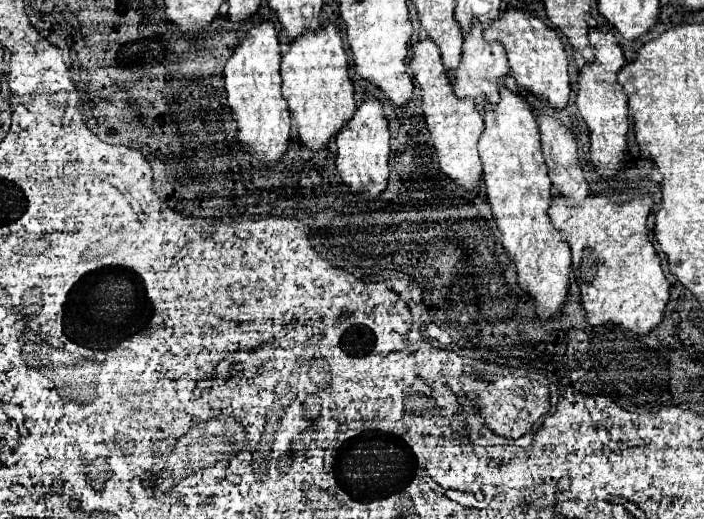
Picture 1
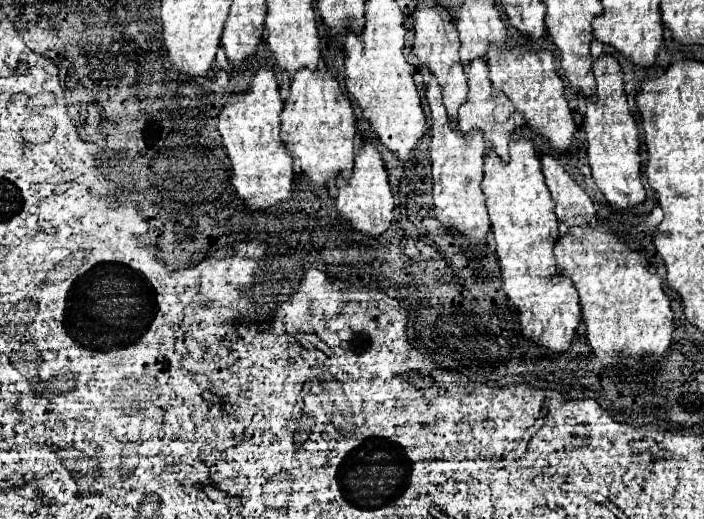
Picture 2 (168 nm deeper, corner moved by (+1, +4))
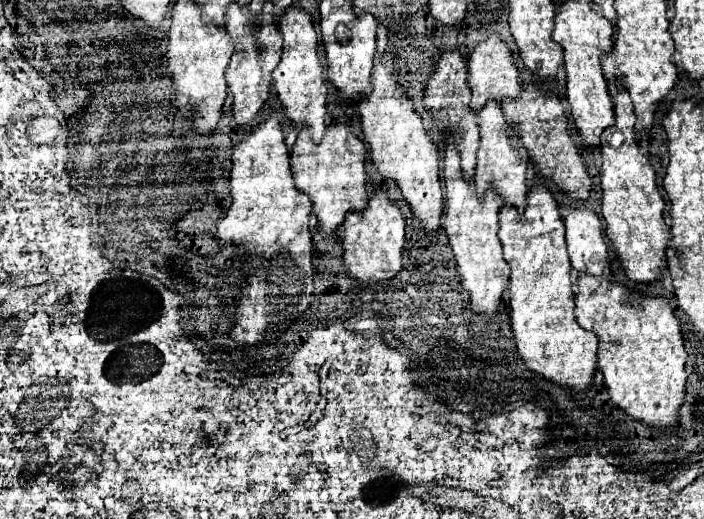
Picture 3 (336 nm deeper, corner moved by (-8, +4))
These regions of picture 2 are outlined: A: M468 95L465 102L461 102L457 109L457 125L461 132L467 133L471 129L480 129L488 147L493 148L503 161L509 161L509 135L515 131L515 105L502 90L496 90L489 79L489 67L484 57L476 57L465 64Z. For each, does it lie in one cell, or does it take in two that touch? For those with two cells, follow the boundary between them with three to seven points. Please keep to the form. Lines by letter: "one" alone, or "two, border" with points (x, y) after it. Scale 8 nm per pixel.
A: one

